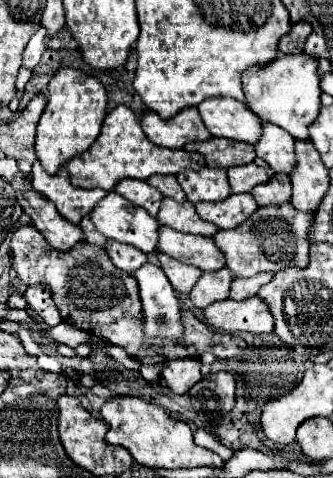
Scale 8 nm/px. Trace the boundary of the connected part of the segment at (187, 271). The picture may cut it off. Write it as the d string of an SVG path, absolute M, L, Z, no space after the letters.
M159 253L157 257L159 257L161 269L165 271L165 275L167 275L167 279L171 281L173 289L187 295L187 293L195 287L195 283L199 281L201 271L197 271L195 267L177 263L173 257L169 257L169 255L165 255L165 253Z

